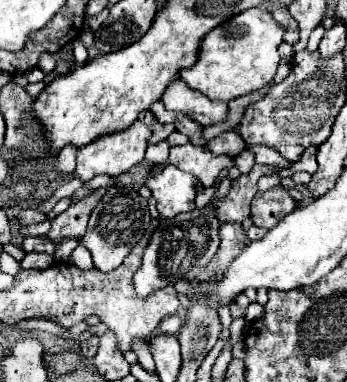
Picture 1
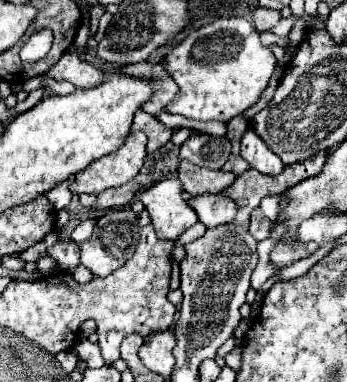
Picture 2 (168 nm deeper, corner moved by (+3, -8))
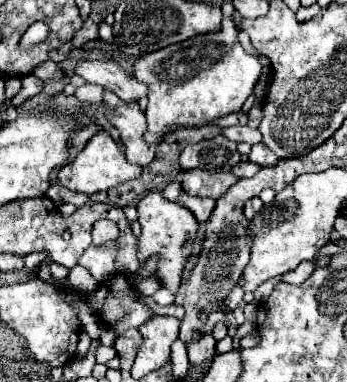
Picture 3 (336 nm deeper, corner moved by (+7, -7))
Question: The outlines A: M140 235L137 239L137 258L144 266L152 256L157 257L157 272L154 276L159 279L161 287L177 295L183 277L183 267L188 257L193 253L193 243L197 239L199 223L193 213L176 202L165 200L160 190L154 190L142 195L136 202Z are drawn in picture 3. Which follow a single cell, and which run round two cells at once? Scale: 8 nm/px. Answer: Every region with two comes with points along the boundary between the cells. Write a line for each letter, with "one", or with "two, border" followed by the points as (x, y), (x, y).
A: one

